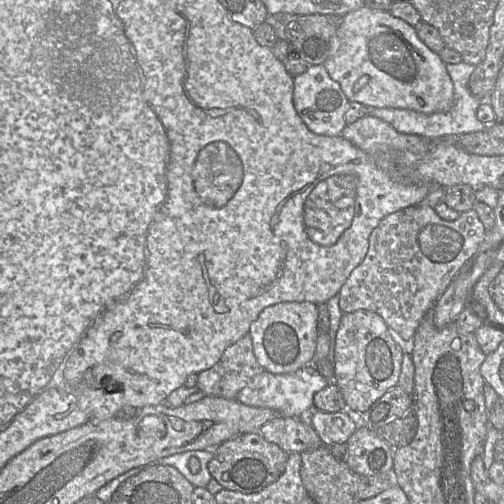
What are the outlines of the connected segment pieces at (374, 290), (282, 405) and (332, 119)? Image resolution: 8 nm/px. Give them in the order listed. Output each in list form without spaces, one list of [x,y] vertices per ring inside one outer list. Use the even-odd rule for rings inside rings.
[[[421,204],[389,214],[371,232],[364,260],[341,287],[338,293],[340,310],[342,313],[372,311],[383,318],[401,343],[410,343],[424,315],[477,253],[485,233],[484,225],[474,208],[460,213],[454,221],[443,220],[432,207]]]
[[[311,363],[293,373],[287,374],[273,374],[264,370],[264,373],[259,378],[259,386],[242,389],[236,400],[248,406],[275,410],[281,417],[303,419],[313,410],[315,393],[327,385],[327,379],[319,374]]]
[[[323,65],[309,66],[301,75],[293,78],[293,105],[301,120],[314,134],[322,136],[341,136],[346,127],[344,119],[349,100],[340,85],[332,80]]]

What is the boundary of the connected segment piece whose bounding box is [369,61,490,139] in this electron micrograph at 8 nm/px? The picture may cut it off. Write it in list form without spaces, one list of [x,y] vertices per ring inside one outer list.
[[[462,61],[459,64],[446,64],[446,70],[454,86],[454,103],[447,112],[424,114],[407,109],[375,108],[370,109],[370,116],[389,123],[396,131],[402,134],[419,135],[430,139],[441,139],[446,136],[459,136],[484,130],[490,124],[484,124],[477,118],[477,109],[482,103],[489,104],[489,99],[477,99],[468,89],[468,81],[475,69],[474,65]]]

